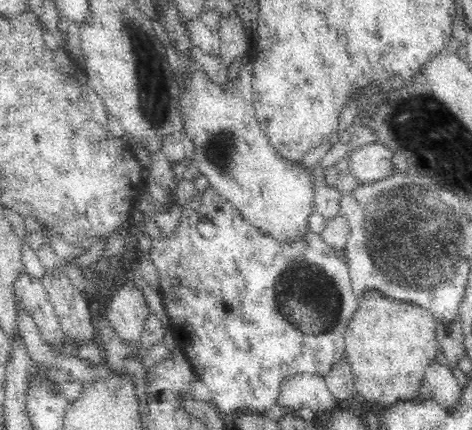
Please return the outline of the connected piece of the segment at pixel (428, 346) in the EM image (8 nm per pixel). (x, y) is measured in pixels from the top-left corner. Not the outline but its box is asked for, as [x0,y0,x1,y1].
[345,291,440,407]

